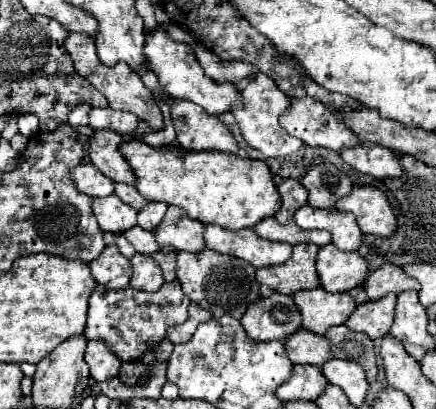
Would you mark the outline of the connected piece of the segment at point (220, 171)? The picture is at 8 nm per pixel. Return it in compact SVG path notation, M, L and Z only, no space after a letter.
M141 139L125 141L121 153L127 163L131 163L137 177L135 187L147 201L163 201L181 207L191 219L205 225L213 223L229 231L249 229L281 209L281 195L265 161L217 151L149 147Z

